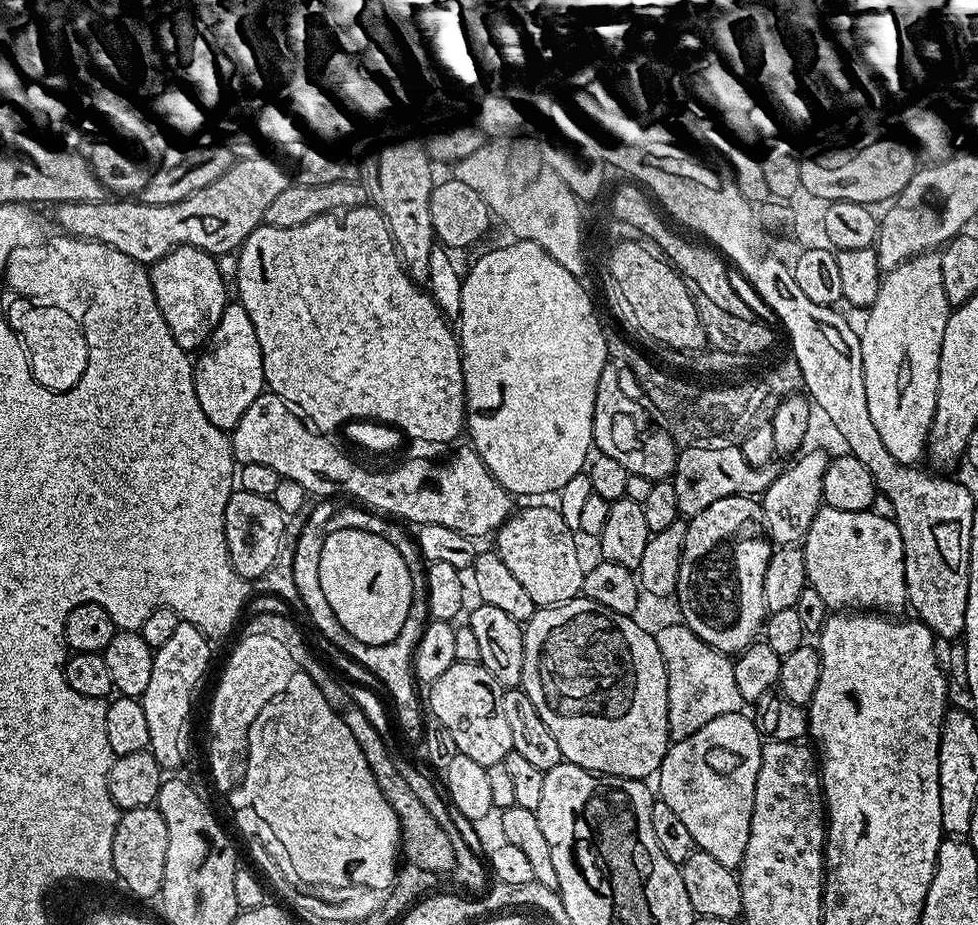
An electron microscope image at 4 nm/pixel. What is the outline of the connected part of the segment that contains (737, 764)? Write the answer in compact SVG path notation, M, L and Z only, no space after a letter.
M738 711L734 714L722 714L722 718L714 718L710 722L706 722L706 726L702 726L702 730L690 734L690 738L675 741L669 747L668 753L664 755L664 760L660 764L658 773L658 781L660 780L659 799L664 800L666 806L670 806L670 810L674 810L674 814L678 814L678 818L682 818L686 830L690 830L690 834L694 838L697 849L706 854L711 854L713 858L718 858L718 862L722 862L722 866L733 870L739 869L742 858L746 854L746 842L750 838L750 818L752 817L752 807L754 806L754 790L756 789L756 779L760 769L760 749L762 747L762 733L757 721L753 717L751 720L750 717L744 715L743 711Z

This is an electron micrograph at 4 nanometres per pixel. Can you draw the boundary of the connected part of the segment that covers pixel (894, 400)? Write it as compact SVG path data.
M939 255L913 256L881 279L878 298L867 309L864 332L859 333L870 422L900 464L915 465L926 452L938 398L940 334L949 315Z

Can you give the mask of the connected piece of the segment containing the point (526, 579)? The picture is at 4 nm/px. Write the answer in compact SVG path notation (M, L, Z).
M544 502L533 504L536 504L533 508L513 511L508 521L496 529L494 550L538 606L575 600L583 593L586 568L580 565L573 529L562 522L559 507L547 508Z

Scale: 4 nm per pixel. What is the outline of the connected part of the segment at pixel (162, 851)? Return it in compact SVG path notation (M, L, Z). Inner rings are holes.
M154 806L123 811L116 824L112 853L117 879L130 893L138 898L152 899L159 895L166 860L166 824L160 812Z

